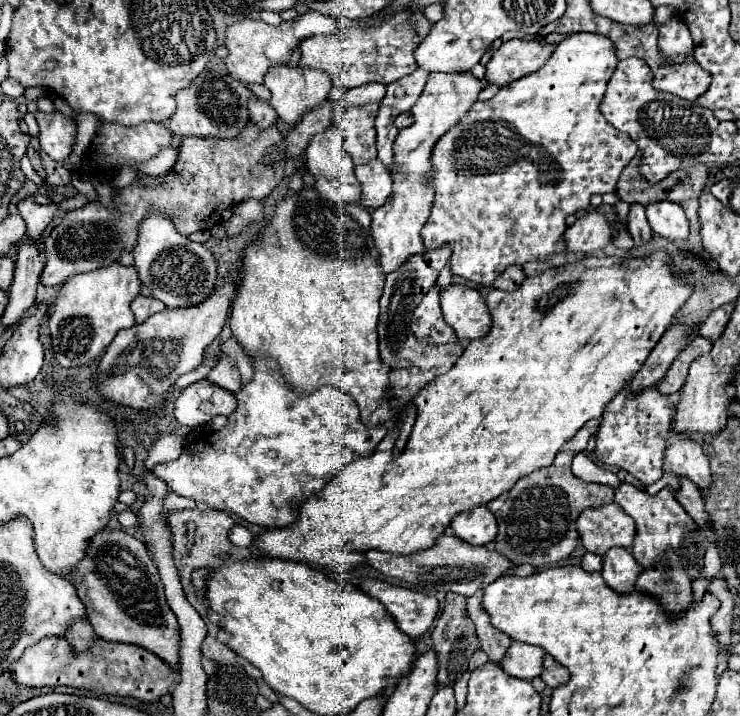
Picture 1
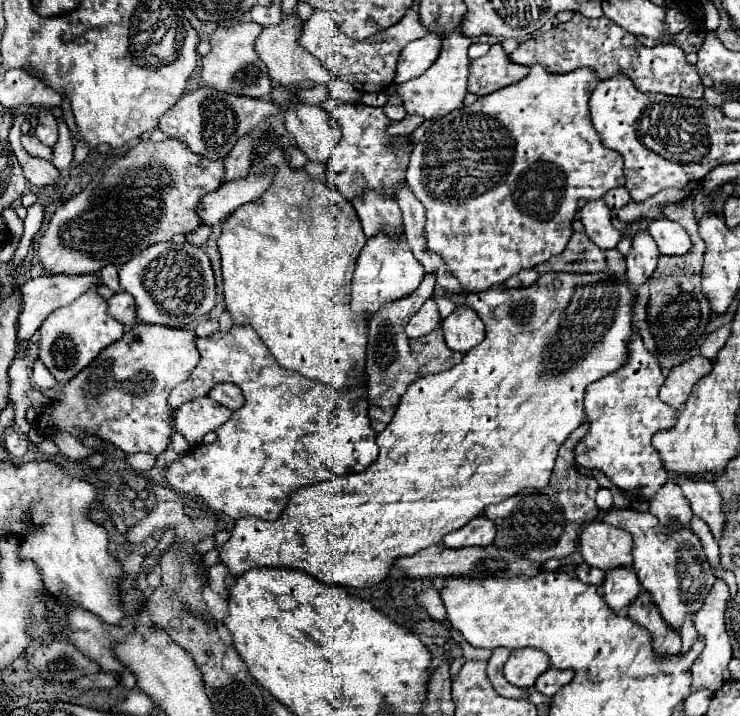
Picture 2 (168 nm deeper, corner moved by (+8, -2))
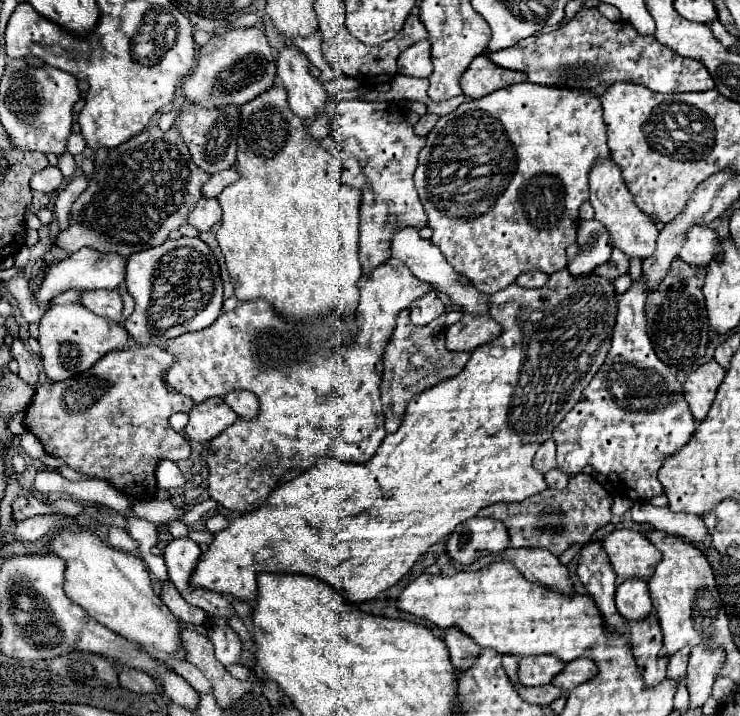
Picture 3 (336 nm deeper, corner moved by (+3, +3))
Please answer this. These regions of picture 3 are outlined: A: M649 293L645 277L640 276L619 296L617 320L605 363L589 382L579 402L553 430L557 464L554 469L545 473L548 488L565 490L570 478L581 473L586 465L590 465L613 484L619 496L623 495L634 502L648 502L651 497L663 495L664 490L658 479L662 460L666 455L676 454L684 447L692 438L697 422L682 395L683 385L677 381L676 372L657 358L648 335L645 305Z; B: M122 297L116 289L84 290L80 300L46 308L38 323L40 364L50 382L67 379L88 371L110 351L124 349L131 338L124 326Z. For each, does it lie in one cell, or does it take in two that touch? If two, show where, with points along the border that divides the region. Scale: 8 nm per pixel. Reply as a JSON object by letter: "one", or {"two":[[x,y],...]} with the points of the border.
{"A":"one","B":{"two":[[80,300],[82,304],[95,314],[123,324]]}}

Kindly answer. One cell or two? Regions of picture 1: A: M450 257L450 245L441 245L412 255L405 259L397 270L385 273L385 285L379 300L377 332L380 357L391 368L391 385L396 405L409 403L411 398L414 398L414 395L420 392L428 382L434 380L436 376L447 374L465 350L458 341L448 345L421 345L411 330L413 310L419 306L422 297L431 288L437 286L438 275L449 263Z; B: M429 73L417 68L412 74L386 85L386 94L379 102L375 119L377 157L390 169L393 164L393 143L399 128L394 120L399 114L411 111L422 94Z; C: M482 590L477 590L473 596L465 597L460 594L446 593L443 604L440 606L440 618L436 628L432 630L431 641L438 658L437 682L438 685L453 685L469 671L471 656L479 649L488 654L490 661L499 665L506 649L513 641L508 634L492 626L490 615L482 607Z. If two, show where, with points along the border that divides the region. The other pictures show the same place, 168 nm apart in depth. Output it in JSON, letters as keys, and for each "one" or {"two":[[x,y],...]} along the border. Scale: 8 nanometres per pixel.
{"A":"one","B":"one","C":{"two":[[467,597],[465,610],[475,626],[475,633],[480,648]]}}

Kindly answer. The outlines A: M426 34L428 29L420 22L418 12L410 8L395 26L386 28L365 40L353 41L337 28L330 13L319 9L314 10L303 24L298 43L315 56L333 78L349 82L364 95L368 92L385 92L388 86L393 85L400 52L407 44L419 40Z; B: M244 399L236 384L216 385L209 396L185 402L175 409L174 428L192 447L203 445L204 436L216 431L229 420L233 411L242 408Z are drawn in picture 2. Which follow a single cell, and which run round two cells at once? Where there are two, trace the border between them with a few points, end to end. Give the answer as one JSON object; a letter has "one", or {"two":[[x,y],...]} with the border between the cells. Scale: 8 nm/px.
{"A":"one","B":{"two":[[209,394],[218,403],[232,411]]}}

